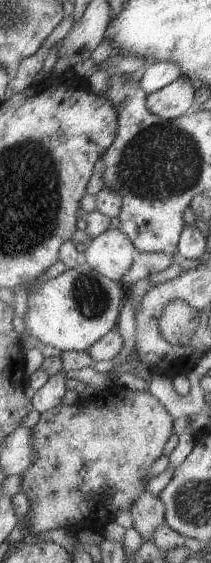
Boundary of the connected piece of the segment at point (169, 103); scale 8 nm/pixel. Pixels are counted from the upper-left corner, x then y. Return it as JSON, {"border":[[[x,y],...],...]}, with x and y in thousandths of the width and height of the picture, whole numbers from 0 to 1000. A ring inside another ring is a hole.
{"border":[[[872,133],[763,160],[692,171],[711,199],[773,213],[829,213],[924,190],[924,158]]]}

